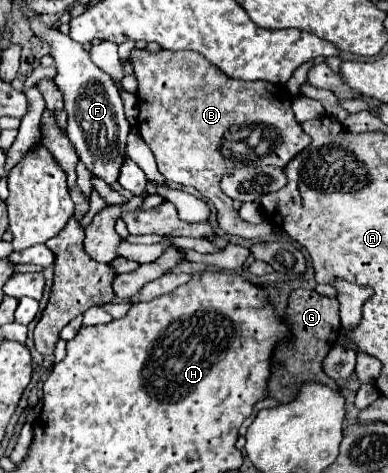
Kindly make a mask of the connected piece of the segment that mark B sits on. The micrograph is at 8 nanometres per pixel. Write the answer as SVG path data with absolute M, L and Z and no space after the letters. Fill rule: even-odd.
M134 48L130 58L138 78L138 130L150 146L166 182L192 186L208 198L216 206L218 224L226 234L250 240L262 240L274 234L272 226L252 226L242 222L233 208L232 199L224 196L218 184L228 168L284 168L310 144L310 136L292 114L288 90L266 82L230 80L198 52L162 50L150 54Z

